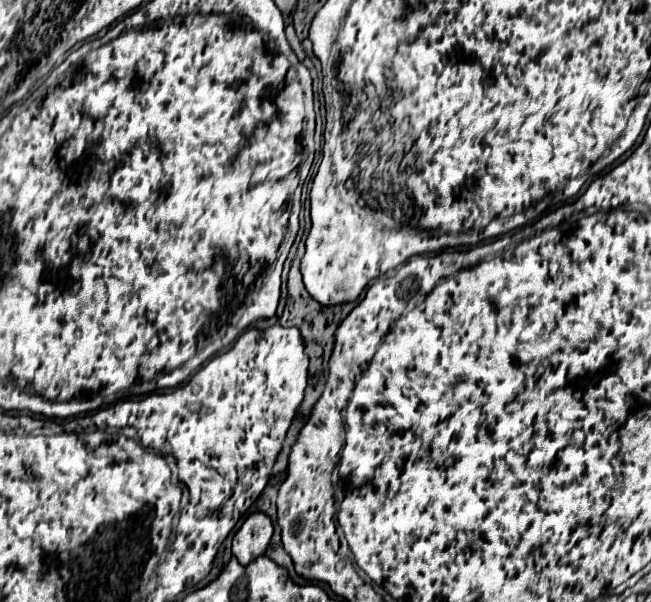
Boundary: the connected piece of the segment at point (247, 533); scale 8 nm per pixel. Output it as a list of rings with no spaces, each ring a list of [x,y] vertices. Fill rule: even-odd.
[[[251,512],[233,536],[233,556],[241,564],[249,564],[249,560],[255,560],[265,554],[271,536],[271,518],[263,512]]]

